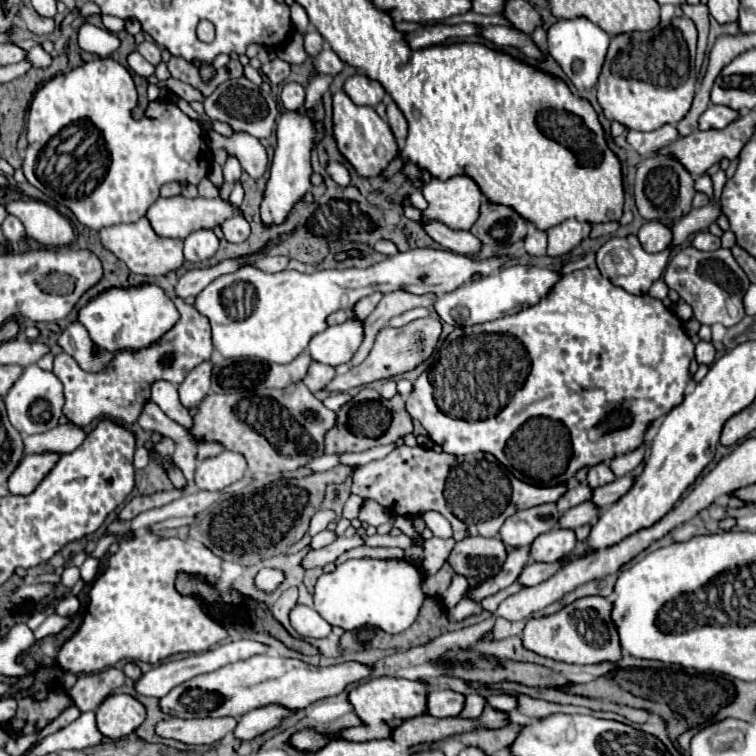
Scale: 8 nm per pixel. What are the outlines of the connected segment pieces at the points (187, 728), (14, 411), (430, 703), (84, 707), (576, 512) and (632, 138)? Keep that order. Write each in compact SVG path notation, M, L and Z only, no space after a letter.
M168 717L156 725L156 735L164 739L176 739L186 745L212 745L220 741L226 733L232 733L236 719L178 719Z
M28 365L24 367L22 375L18 381L12 385L8 395L4 397L4 405L8 411L10 423L20 431L20 433L44 433L50 431L58 425L62 417L62 405L64 405L64 395L62 395L62 381L50 373L40 369L38 365Z
M438 687L426 689L426 713L432 717L456 717L462 711L464 695L454 691L442 691Z
M110 667L100 673L90 673L90 675L80 677L72 689L64 689L62 685L60 685L60 689L74 701L74 705L80 711L96 711L98 705L114 689L118 689L124 681L126 681L126 677L124 677L122 669Z
M586 501L586 503L580 503L580 505L564 511L562 521L558 521L558 523L560 523L562 529L576 529L580 525L590 523L590 519L596 517L596 515L598 515L598 507L590 501Z
M670 123L652 129L652 131L628 131L628 143L642 155L642 157L650 157L654 155L656 149L676 141L680 137L678 129Z

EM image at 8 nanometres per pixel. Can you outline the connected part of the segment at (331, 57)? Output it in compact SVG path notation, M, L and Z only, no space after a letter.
M328 47L328 49L322 49L316 57L314 57L314 69L318 73L330 73L330 75L338 75L344 67L342 59Z

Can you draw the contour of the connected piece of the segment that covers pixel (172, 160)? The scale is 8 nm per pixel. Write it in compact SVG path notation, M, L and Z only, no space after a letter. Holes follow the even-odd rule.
M106 57L106 59L94 59L88 61L68 73L60 73L52 77L46 85L42 85L30 103L28 111L28 149L22 159L22 169L24 177L30 185L40 189L46 197L58 199L60 205L68 207L76 219L88 227L88 229L102 229L108 225L118 225L118 223L134 223L138 221L146 209L158 199L158 191L164 183L176 181L182 185L198 185L202 177L206 177L210 165L212 165L212 151L204 139L204 131L196 121L192 121L188 115L184 115L176 103L170 101L154 101L148 105L144 117L140 121L132 119L132 109L136 107L138 93L132 81L132 75L124 65L120 65L116 59ZM66 125L80 125L80 139L88 143L88 161L78 161L82 165L74 165L74 169L64 169L60 171L62 183L58 179L50 179L46 171L38 167L38 155L54 137L60 129Z

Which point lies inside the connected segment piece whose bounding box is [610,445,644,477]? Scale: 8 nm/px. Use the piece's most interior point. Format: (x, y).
(621, 464)

